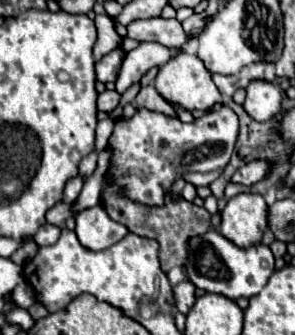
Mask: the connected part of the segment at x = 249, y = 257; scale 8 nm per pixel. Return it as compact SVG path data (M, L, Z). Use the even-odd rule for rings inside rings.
M209 229L205 235L189 239L189 257L185 261L185 273L187 279L203 291L219 293L229 299L253 297L261 291L261 287L267 283L273 271L275 271L275 257L271 249L263 243L241 249L229 239L225 239L217 229Z

